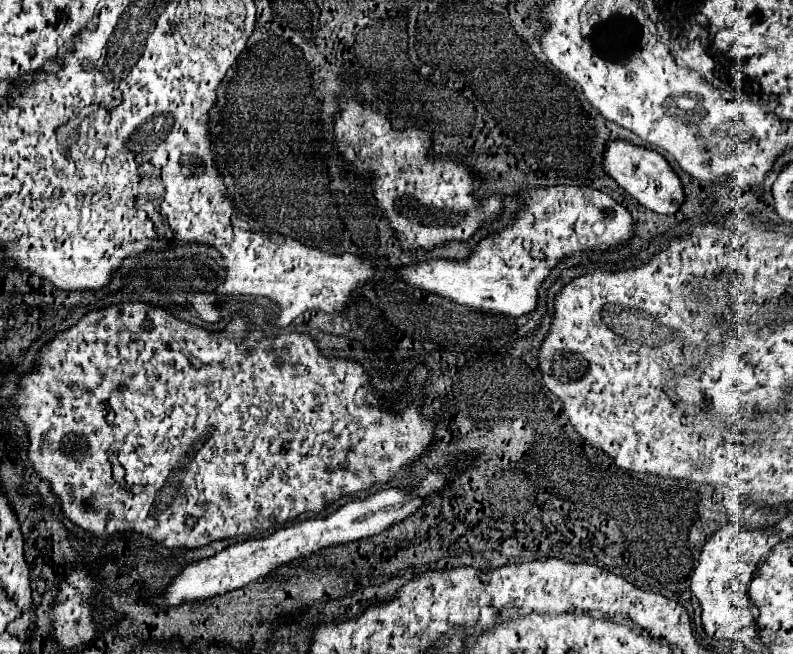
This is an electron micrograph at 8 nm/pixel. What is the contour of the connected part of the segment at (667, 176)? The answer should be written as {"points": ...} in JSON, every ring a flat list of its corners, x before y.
{"points":[[620,138,608,140,606,150,602,154,602,168,622,190,626,190,644,208,656,214,674,214,684,200,682,184,676,172,668,166,664,156,652,148,644,148,644,146,638,146]]}

